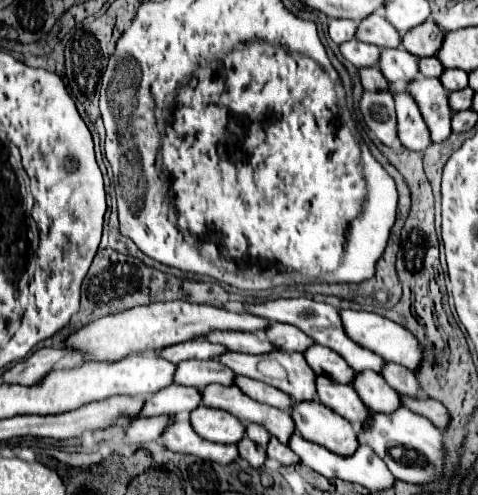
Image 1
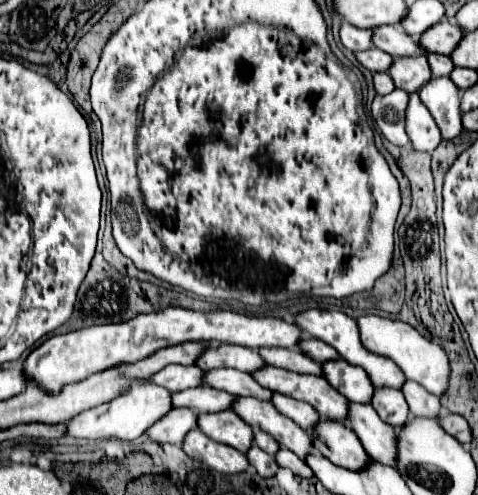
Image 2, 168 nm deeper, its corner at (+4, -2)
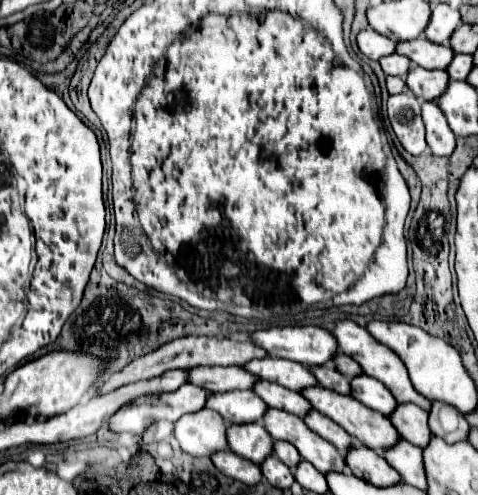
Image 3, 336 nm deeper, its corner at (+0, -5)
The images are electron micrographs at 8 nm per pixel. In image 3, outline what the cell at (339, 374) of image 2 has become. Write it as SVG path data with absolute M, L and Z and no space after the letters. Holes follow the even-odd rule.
M361 374L357 378L351 380L351 390L353 390L353 398L363 402L365 406L381 412L381 414L393 414L393 410L397 408L397 400L393 398L393 394L387 390L385 384L381 384L379 380Z

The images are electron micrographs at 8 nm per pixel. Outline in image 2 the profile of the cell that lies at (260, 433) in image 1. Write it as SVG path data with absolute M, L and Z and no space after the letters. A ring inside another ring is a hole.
M255 431L253 441L255 441L255 445L257 445L257 447L261 447L261 449L263 449L265 453L269 453L269 455L275 455L275 453L277 453L277 449L279 449L277 441L275 441L269 433L265 433L265 431Z

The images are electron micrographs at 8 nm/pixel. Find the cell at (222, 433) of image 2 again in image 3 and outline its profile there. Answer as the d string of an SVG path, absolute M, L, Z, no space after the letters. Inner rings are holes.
M261 422L233 424L229 428L229 448L231 452L261 464L273 450L273 438Z

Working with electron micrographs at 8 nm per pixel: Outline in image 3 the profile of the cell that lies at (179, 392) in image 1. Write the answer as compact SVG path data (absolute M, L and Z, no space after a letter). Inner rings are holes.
M233 390L209 396L207 408L219 412L231 424L249 424L259 422L263 418L267 404L257 398L253 390Z

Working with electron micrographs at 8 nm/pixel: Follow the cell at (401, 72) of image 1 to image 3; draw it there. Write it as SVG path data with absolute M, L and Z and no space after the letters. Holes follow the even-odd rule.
M413 66L407 76L407 86L423 100L437 100L447 90L447 84L447 70L425 70L421 66Z

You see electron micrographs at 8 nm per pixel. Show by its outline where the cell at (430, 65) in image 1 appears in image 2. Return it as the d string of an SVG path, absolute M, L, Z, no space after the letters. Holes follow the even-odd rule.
M429 53L427 55L429 59L429 67L431 67L431 75L433 77L445 77L453 71L453 63L447 55L435 55L435 53Z

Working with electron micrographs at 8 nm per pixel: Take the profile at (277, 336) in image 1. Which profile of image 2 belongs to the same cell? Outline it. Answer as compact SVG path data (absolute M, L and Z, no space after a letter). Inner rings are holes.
M301 339L299 341L299 349L307 357L311 357L313 361L317 361L317 363L325 363L329 359L339 359L337 351L333 351L333 347L329 347L327 343L323 343L319 339Z

